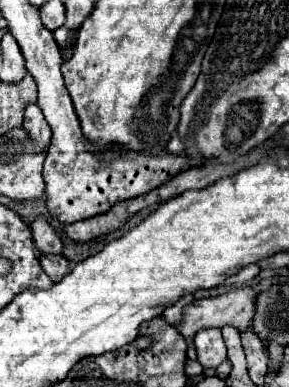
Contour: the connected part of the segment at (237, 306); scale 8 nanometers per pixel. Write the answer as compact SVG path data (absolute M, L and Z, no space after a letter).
M265 279L261 281L259 285L251 287L251 289L237 289L237 291L231 291L231 293L225 293L225 295L219 295L219 297L207 297L207 299L199 299L199 301L193 301L189 305L185 305L183 309L183 317L181 317L181 323L175 327L185 339L187 339L187 357L193 359L197 357L193 353L193 337L197 331L201 329L211 329L211 327L225 327L225 325L251 325L251 319L253 319L253 297L257 297L257 293L261 289L267 289L269 287L269 281L273 279Z

